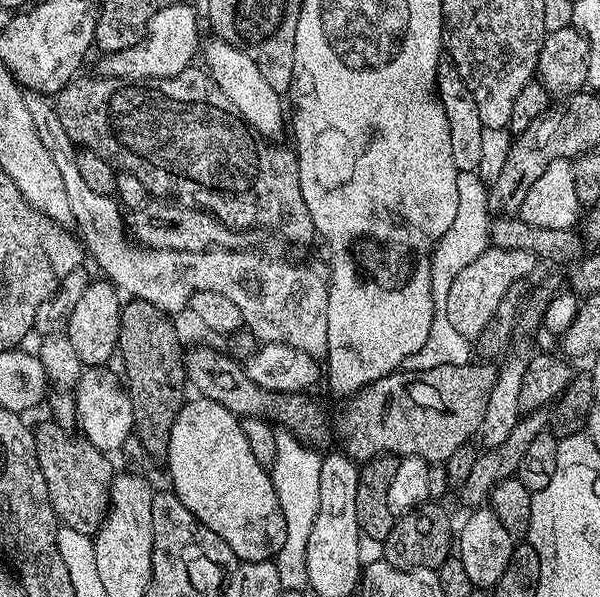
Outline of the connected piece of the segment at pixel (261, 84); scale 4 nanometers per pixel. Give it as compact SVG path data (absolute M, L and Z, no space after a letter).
M213 37L210 40L210 43L206 42L203 47L203 59L205 55L206 63L204 66L209 76L216 81L219 89L223 89L223 93L227 93L227 101L232 103L234 112L240 115L262 139L273 141L273 138L287 127L287 111L286 108L285 111L281 108L283 96L275 93L275 89L271 89L267 77L263 77L259 65L255 65L255 61L247 57L247 53L235 49L235 45L224 43L222 39Z

